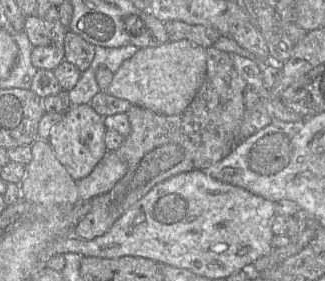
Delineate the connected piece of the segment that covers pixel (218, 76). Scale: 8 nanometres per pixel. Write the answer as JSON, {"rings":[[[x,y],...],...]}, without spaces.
{"rings":[[[212,46],[205,49],[205,54],[205,80],[190,105],[182,113],[166,116],[136,105],[131,105],[127,110],[131,131],[122,145],[114,151],[126,163],[127,172],[109,192],[90,201],[90,210],[73,229],[73,236],[83,240],[102,236],[131,206],[157,184],[180,173],[193,170],[206,171],[232,151],[245,113],[243,92],[247,85],[234,68],[230,54]]]}

